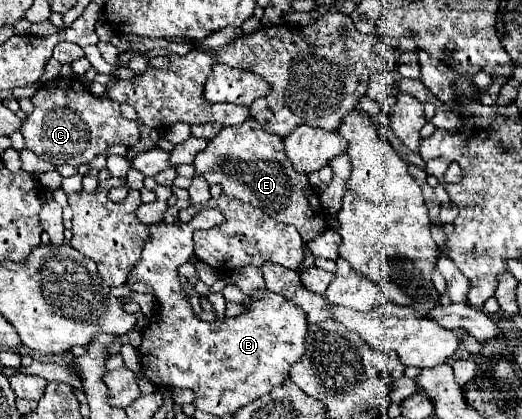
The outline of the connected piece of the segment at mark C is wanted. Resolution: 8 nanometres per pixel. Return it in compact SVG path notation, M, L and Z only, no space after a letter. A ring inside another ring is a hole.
M60 77L44 83L32 95L32 103L34 111L20 131L26 139L26 149L34 151L44 161L78 167L92 161L96 155L106 153L112 145L122 143L134 147L140 141L142 121L124 119L116 101L94 97L88 91L88 85L78 77Z

